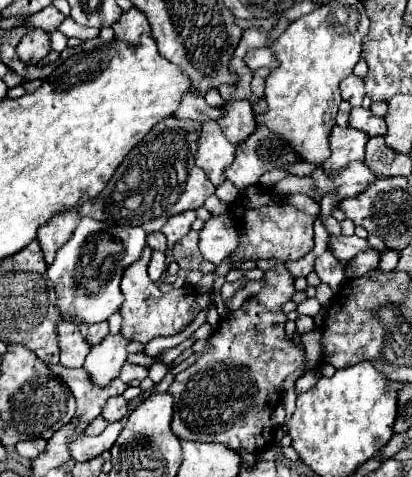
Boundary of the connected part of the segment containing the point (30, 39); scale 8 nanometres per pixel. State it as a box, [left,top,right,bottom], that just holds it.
[16,28,50,64]

